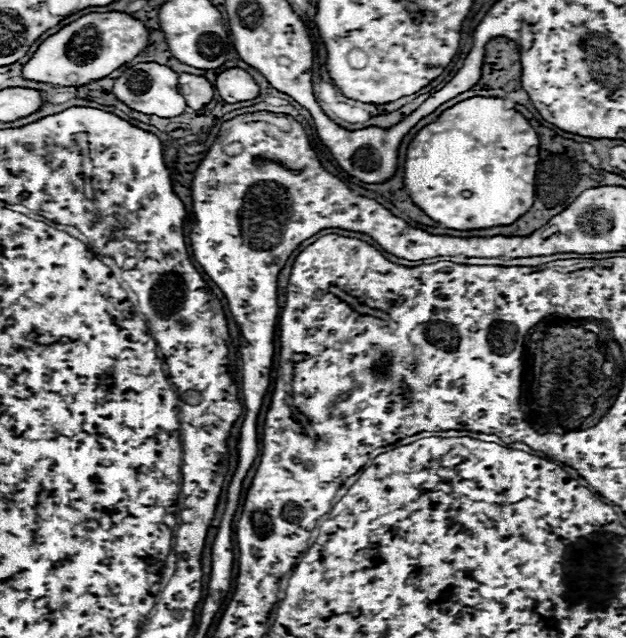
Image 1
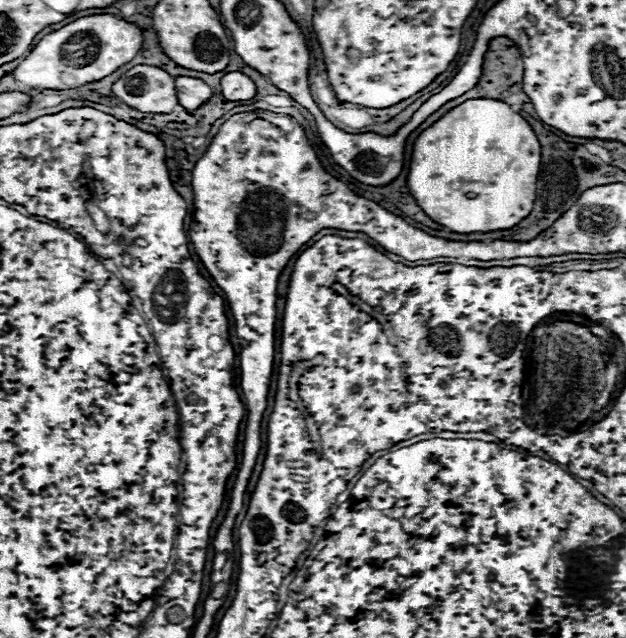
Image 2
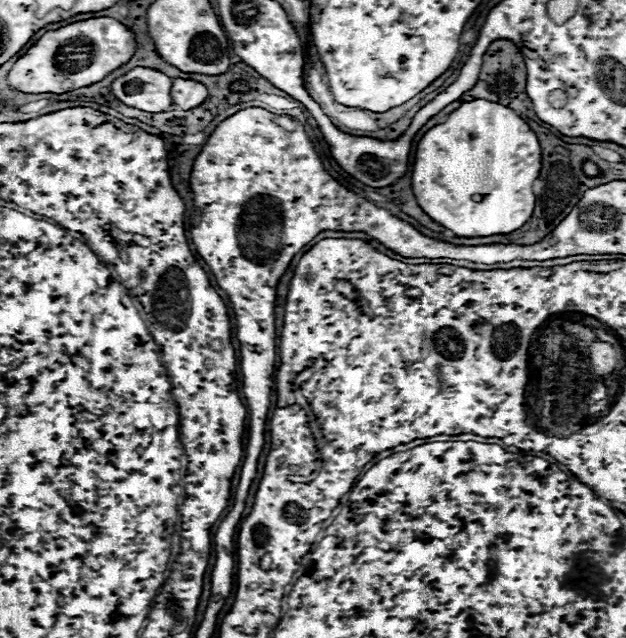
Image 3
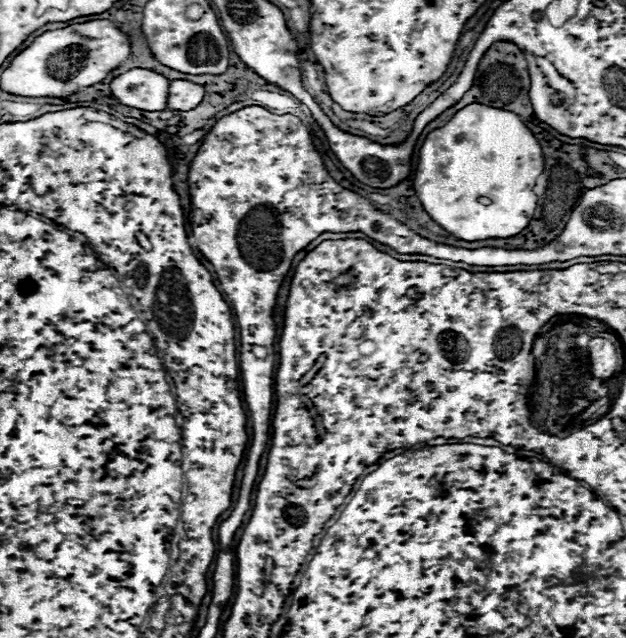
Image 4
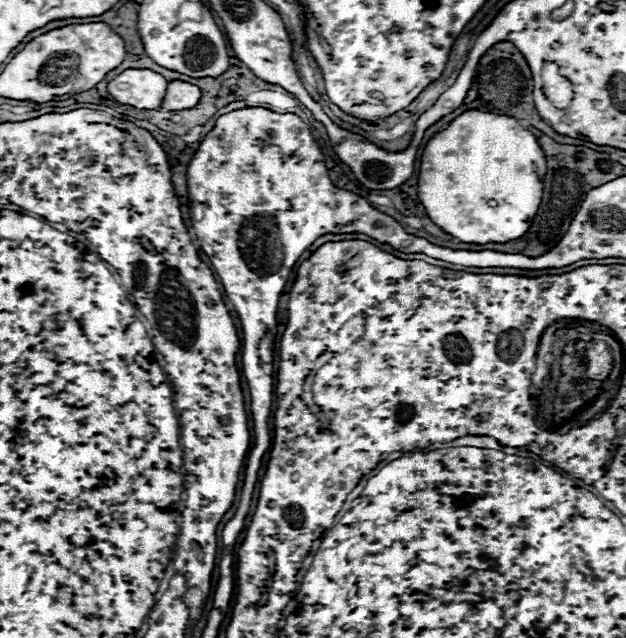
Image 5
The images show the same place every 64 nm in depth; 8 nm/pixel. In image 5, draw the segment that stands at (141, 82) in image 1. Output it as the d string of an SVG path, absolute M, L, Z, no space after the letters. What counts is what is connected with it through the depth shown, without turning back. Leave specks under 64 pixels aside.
M130 68L108 82L110 96L138 110L154 110L162 104L168 82L158 72L146 68Z

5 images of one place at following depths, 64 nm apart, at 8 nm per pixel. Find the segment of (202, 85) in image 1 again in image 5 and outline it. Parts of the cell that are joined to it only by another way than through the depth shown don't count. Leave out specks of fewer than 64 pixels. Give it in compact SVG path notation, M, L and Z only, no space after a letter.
M174 80L168 84L168 90L164 94L164 102L162 102L162 110L168 112L178 112L178 110L188 110L194 108L202 98L202 92L198 86L182 82L182 80Z

